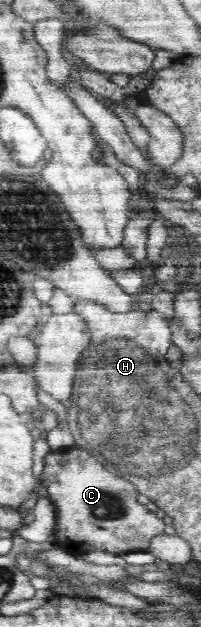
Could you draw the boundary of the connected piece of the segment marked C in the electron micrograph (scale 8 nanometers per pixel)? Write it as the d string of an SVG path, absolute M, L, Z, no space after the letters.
M71 446L63 451L50 451L44 458L45 469L40 480L47 481L48 499L55 507L56 527L53 543L56 547L76 556L82 556L96 549L109 553L125 554L133 551L147 550L153 537L163 535L165 523L155 512L147 510L146 505L137 501L140 492L133 483L125 482L120 475L109 471L99 460L95 459L81 446Z

